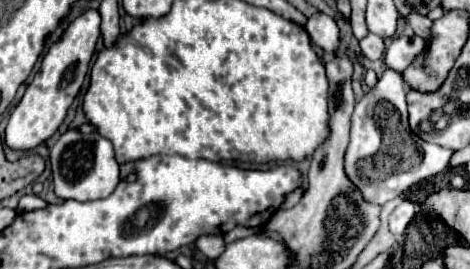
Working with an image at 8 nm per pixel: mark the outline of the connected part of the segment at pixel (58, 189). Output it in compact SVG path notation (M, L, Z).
M74 129L66 131L50 149L50 163L52 163L52 179L54 179L54 193L58 199L74 199L74 201L92 201L108 197L116 183L120 181L118 163L114 159L112 143L96 133L82 135Z

